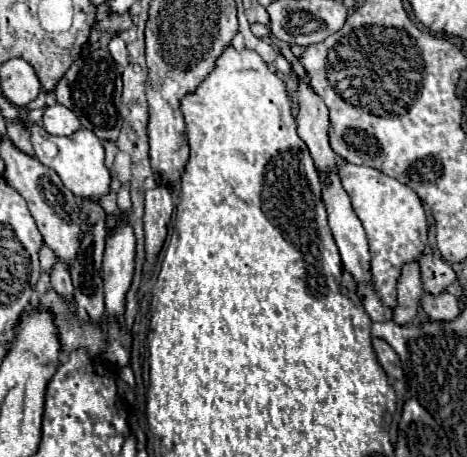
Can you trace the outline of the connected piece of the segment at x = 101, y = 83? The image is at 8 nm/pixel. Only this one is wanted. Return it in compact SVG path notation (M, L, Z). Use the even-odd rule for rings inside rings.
M91 50L77 58L73 66L67 70L63 80L55 86L55 96L57 102L71 108L75 116L79 116L79 122L83 128L95 132L99 140L117 140L119 130L121 130L121 116L119 116L119 106L121 106L121 68L119 64L111 58L107 50Z

